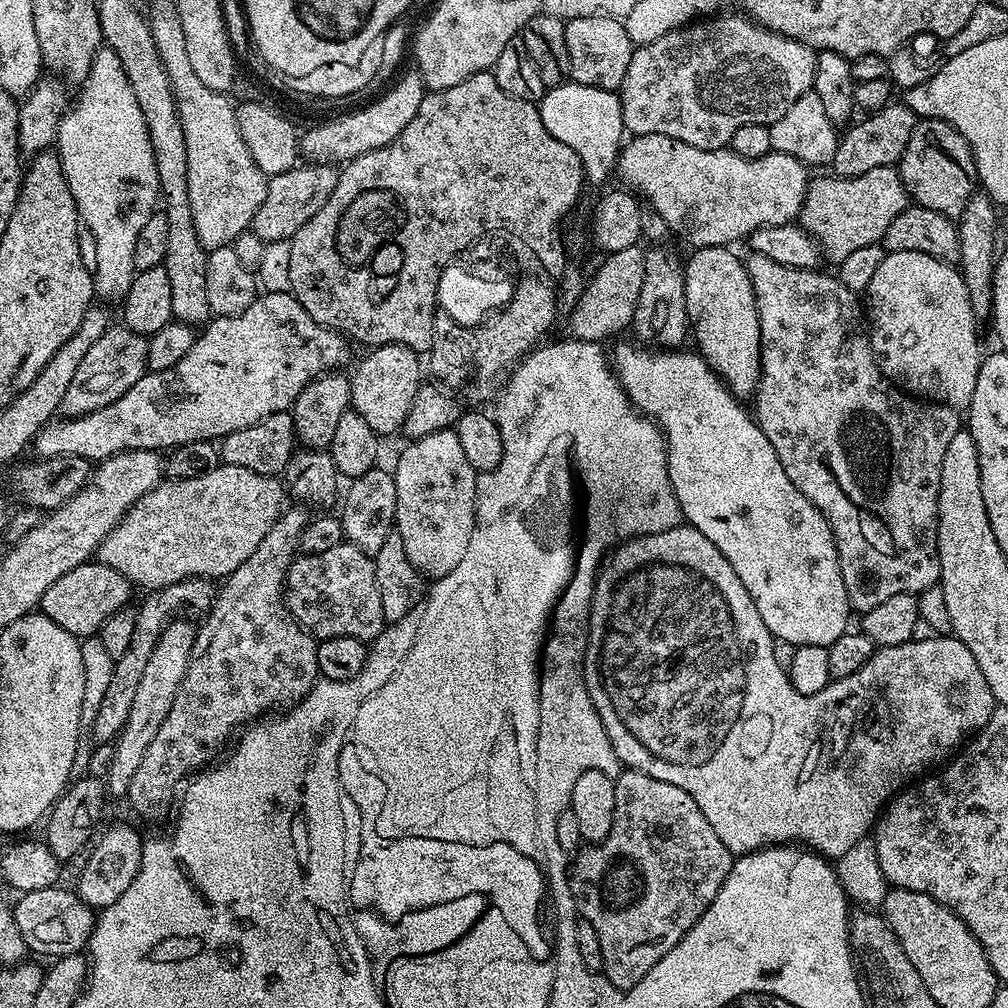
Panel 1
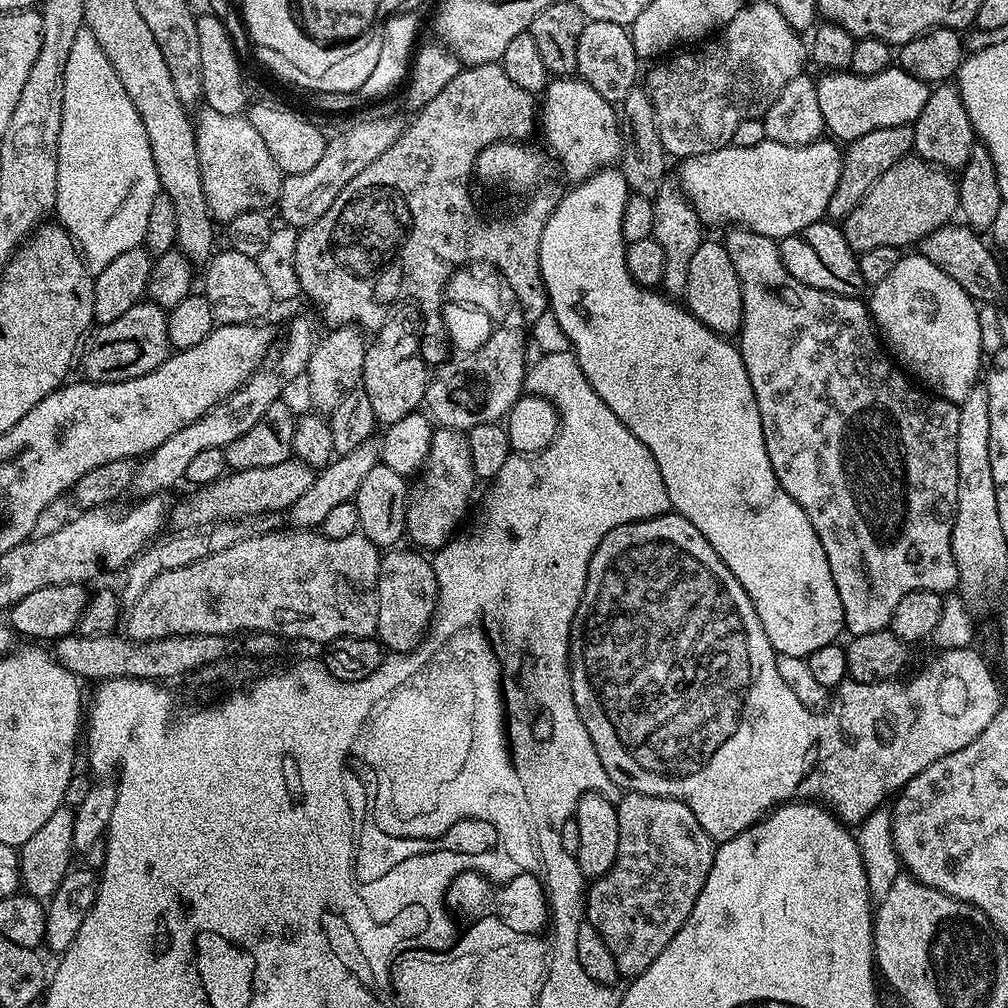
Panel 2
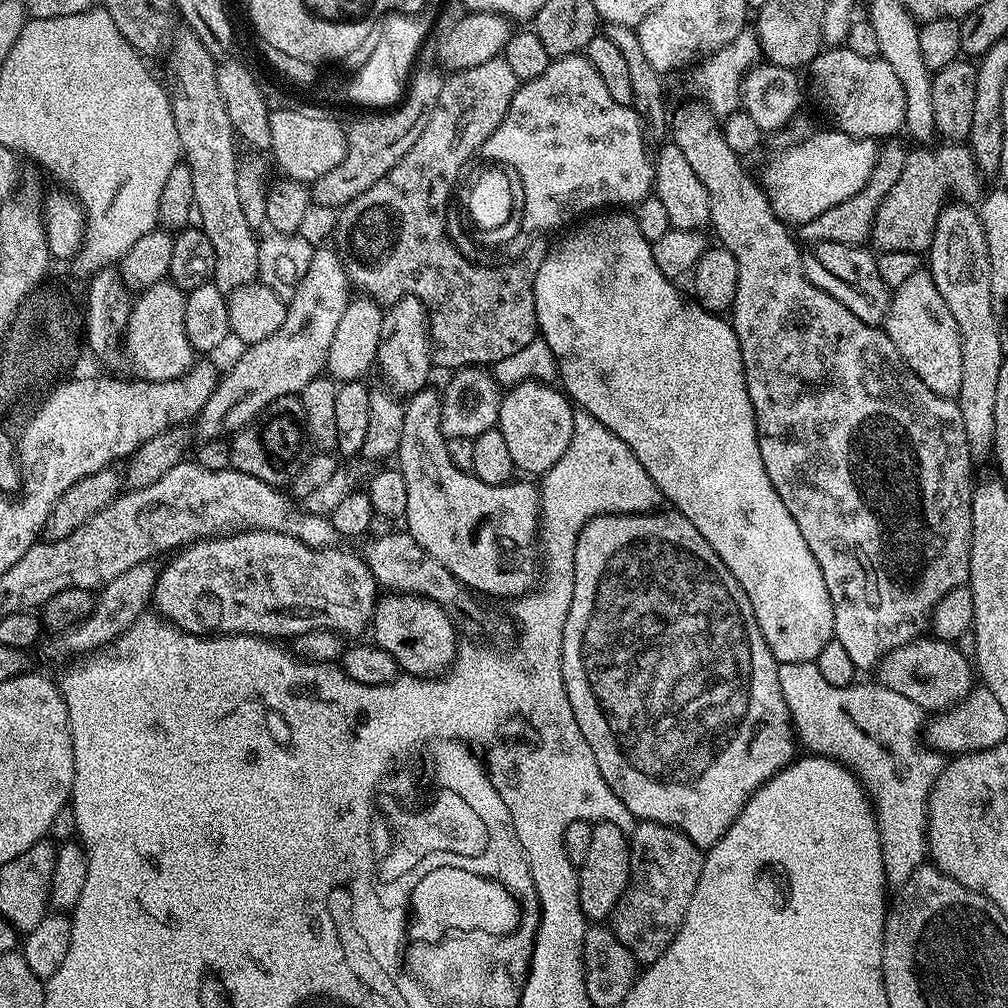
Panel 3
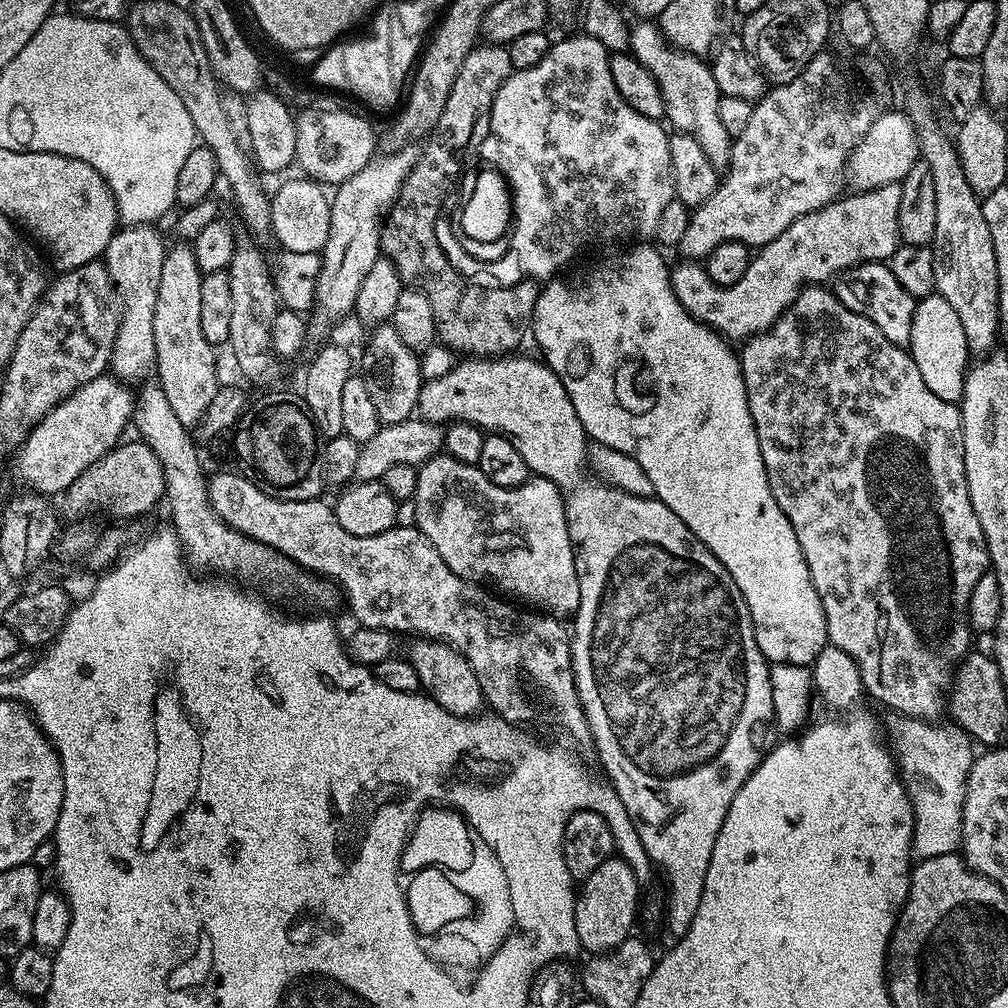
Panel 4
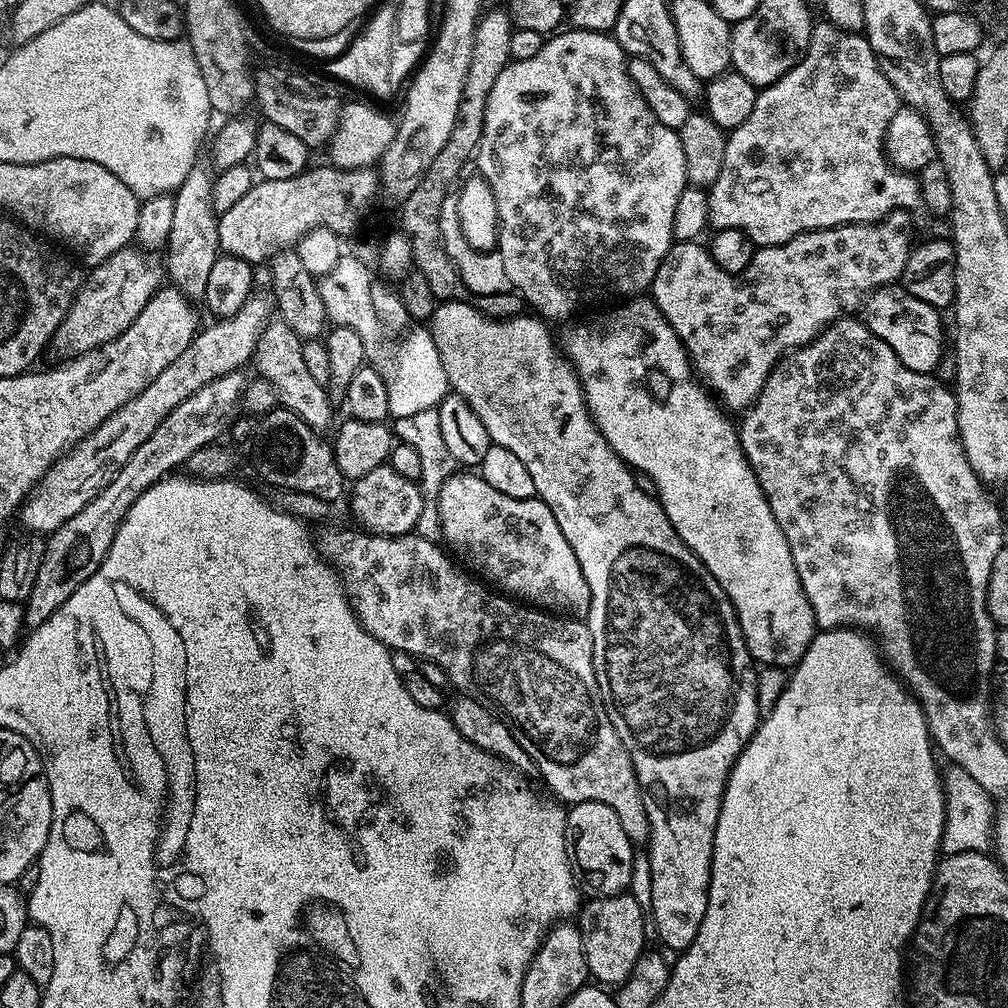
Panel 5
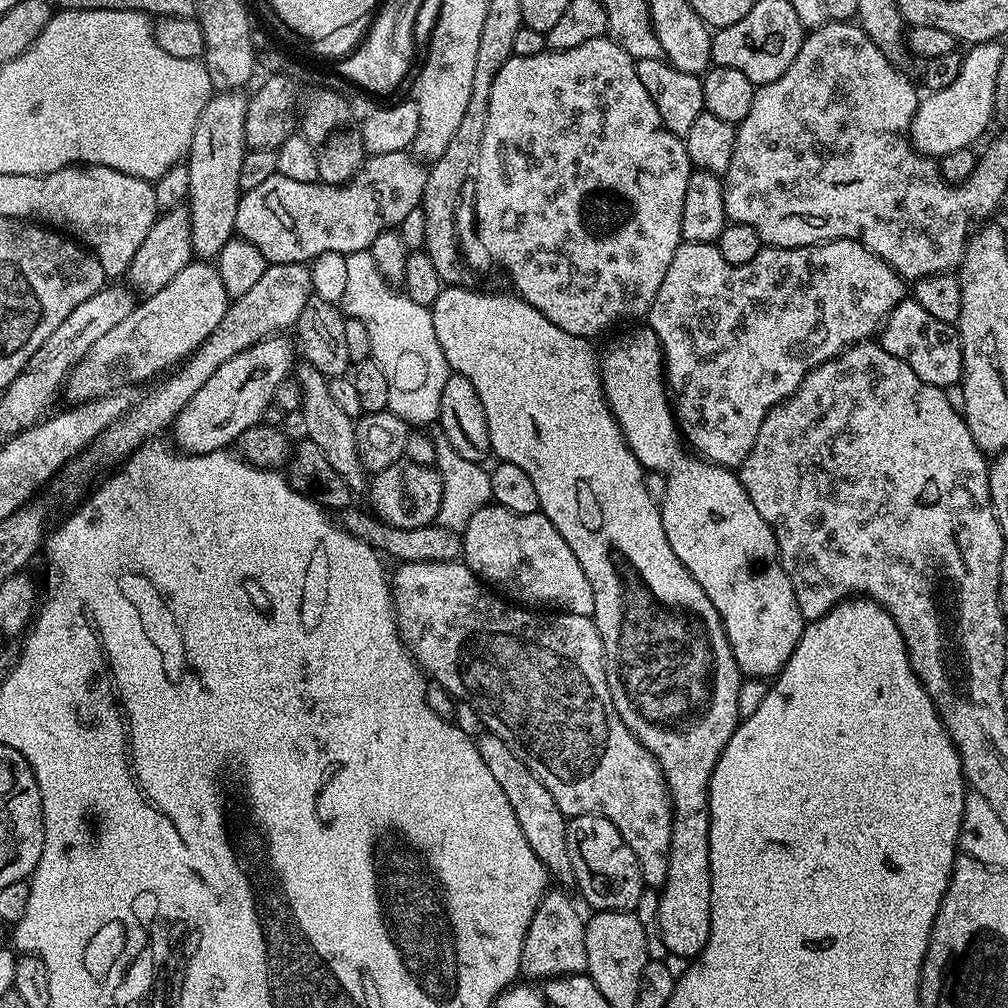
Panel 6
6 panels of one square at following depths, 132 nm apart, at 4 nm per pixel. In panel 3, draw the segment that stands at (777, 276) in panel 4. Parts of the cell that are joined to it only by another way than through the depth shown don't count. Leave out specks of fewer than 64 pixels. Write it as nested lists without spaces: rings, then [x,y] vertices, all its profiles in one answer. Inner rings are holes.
[[[896,142],[885,143],[888,145],[885,148],[883,145],[879,149],[876,165],[866,186],[862,186],[862,190],[858,190],[858,194],[854,194],[854,198],[846,198],[846,202],[838,202],[838,206],[830,206],[830,210],[818,214],[818,218],[799,225],[798,236],[801,241],[825,240],[826,242],[863,245],[871,237],[878,206],[884,201],[886,194],[890,194],[890,190],[894,190],[894,182],[898,182],[898,178],[902,178],[902,170],[906,166],[906,158],[909,154],[907,147],[903,148],[900,144],[892,143]]]

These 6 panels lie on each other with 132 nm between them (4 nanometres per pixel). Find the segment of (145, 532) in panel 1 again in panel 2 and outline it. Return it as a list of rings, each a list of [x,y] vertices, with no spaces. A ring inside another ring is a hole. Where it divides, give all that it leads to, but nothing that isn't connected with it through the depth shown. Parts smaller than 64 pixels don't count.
[[[290,459],[286,462],[278,462],[278,466],[262,466],[261,468],[255,468],[254,470],[242,470],[241,472],[229,471],[225,476],[222,477],[221,480],[214,481],[213,484],[205,484],[203,486],[197,487],[195,490],[192,490],[192,493],[189,494],[188,497],[185,498],[184,501],[181,502],[180,505],[173,507],[170,512],[170,520],[171,523],[176,523],[175,526],[180,530],[196,530],[201,526],[199,524],[206,524],[205,526],[212,526],[216,524],[217,521],[237,521],[243,520],[245,518],[253,518],[258,515],[264,515],[267,512],[278,512],[283,513],[285,510],[291,508],[294,502],[298,502],[298,498],[302,498],[302,494],[306,494],[306,490],[310,490],[310,486],[314,482],[314,478],[316,477],[316,472],[314,471],[309,464],[306,462],[302,462],[298,459]]]

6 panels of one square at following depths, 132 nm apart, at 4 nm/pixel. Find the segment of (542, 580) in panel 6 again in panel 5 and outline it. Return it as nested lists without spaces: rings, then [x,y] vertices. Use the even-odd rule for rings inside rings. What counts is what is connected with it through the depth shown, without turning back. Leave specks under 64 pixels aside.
[[[460,470],[446,477],[437,494],[443,543],[493,589],[531,607],[587,621],[590,588],[584,585],[582,566],[578,566],[578,558],[574,558],[550,506],[539,498],[510,498],[494,490],[480,475],[468,472]]]

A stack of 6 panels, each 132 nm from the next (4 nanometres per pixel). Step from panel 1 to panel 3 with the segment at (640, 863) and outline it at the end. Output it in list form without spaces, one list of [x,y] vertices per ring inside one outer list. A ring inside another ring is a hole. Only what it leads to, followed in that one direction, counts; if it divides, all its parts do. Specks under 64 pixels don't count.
[[[642,820],[630,834],[630,878],[622,898],[614,906],[610,917],[612,933],[634,954],[641,965],[653,964],[674,942],[674,934],[682,926],[682,918],[694,898],[694,886],[702,874],[705,853],[684,832]]]

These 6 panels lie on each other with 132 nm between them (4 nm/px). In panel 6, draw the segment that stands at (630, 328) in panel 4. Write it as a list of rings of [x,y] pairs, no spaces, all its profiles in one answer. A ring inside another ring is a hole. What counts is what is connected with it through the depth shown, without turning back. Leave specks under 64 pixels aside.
[[[641,326],[641,328],[634,329],[633,332],[624,332],[621,336],[614,337],[605,346],[604,352],[602,348],[598,356],[598,363],[600,365],[600,381],[604,387],[604,397],[608,399],[608,408],[612,411],[613,418],[618,422],[624,440],[642,467],[650,472],[661,472],[666,478],[666,498],[660,505],[660,517],[662,518],[662,526],[666,530],[666,542],[670,542],[670,550],[674,550],[674,554],[678,554],[678,562],[682,562],[682,566],[686,566],[686,570],[690,570],[690,574],[698,582],[698,586],[702,586],[702,590],[706,590],[706,596],[710,598],[710,602],[714,602],[714,606],[724,623],[732,653],[738,662],[741,673],[748,678],[775,678],[779,676],[784,663],[788,661],[790,654],[794,654],[794,650],[802,638],[806,621],[803,614],[798,610],[798,598],[794,598],[794,586],[790,582],[786,570],[780,564],[780,551],[776,549],[776,539],[766,522],[766,518],[762,518],[762,514],[758,514],[758,510],[754,510],[754,502],[750,502],[750,494],[746,494],[739,475],[733,469],[721,468],[719,464],[710,464],[707,460],[686,450],[685,441],[681,437],[676,422],[674,404],[670,399],[670,389],[666,383],[664,351],[660,349],[660,343],[652,328]]]

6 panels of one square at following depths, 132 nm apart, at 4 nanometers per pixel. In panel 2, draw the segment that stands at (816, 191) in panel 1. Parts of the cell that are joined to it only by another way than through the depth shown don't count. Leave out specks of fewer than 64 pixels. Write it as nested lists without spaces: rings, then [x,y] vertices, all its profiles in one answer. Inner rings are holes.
[[[909,154],[903,156],[854,206],[854,210],[842,227],[846,242],[857,254],[875,250],[878,246],[894,246],[907,249],[907,244],[919,245],[924,237],[949,223],[960,211],[960,189],[958,180],[951,171],[938,167],[922,157]]]

